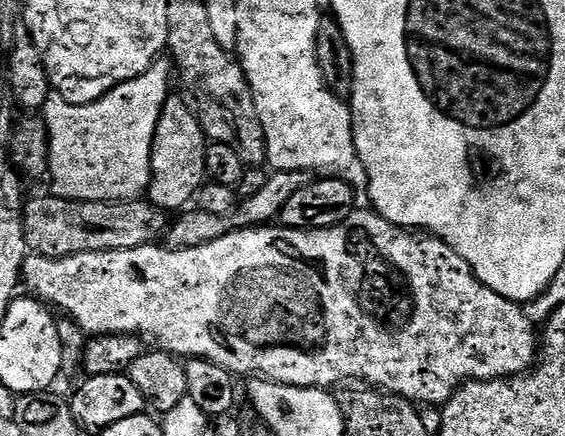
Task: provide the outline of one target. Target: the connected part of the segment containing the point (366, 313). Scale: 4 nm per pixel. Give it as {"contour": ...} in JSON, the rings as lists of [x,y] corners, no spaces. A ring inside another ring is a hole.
{"contour":[[[354,211],[349,218],[347,218],[342,225],[332,225],[326,229],[286,229],[284,227],[254,227],[251,229],[236,229],[233,233],[223,235],[223,239],[215,239],[211,243],[203,243],[199,247],[187,247],[186,249],[170,249],[162,247],[160,244],[154,243],[151,245],[144,245],[143,247],[135,247],[134,249],[120,249],[119,251],[99,251],[98,253],[80,253],[79,255],[71,255],[70,257],[38,257],[30,255],[25,259],[25,265],[21,268],[21,275],[23,278],[23,285],[33,297],[45,303],[46,306],[52,307],[54,310],[62,309],[61,313],[66,318],[75,322],[82,329],[86,335],[96,335],[102,337],[108,333],[127,333],[136,335],[142,339],[150,337],[153,341],[158,341],[160,348],[166,353],[172,353],[178,359],[188,359],[191,357],[202,357],[208,361],[215,362],[216,365],[221,365],[224,369],[229,370],[234,375],[240,373],[253,373],[249,375],[256,375],[261,379],[268,379],[271,381],[278,381],[284,385],[294,385],[295,387],[307,387],[308,389],[327,389],[332,390],[334,387],[340,386],[350,377],[351,380],[357,381],[353,383],[364,383],[369,387],[376,387],[378,390],[394,394],[398,397],[404,397],[405,400],[414,403],[420,403],[422,406],[444,406],[445,402],[451,399],[451,395],[460,385],[464,385],[466,381],[494,381],[497,377],[516,377],[518,373],[527,373],[533,368],[535,362],[539,357],[539,333],[535,330],[535,323],[531,319],[527,319],[524,308],[518,302],[508,301],[503,295],[499,295],[495,291],[491,291],[491,287],[487,287],[482,281],[471,271],[469,264],[463,259],[463,255],[459,255],[450,247],[450,245],[442,243],[437,239],[425,239],[429,241],[420,241],[420,236],[414,235],[412,232],[406,231],[396,225],[392,225],[387,218],[381,216],[376,211]],[[393,253],[405,253],[405,277],[401,274],[401,265],[393,258]]]}

